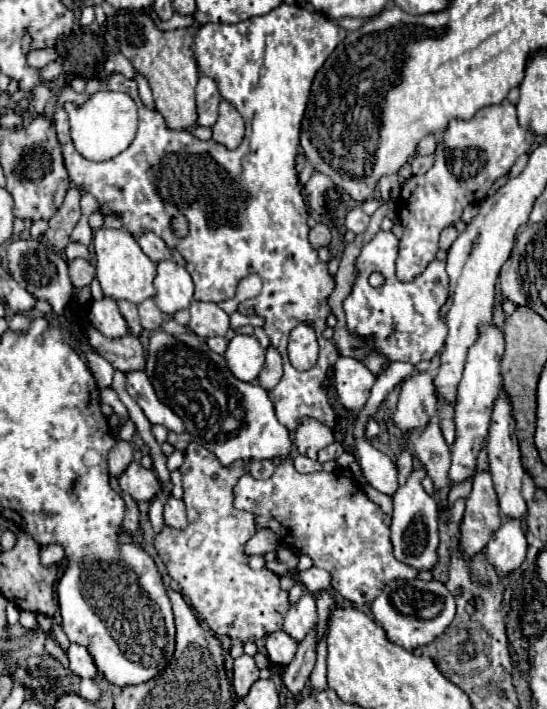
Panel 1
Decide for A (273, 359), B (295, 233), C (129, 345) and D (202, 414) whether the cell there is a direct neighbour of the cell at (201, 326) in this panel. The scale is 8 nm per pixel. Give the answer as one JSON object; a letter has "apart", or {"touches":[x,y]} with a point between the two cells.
{"A":"apart","B":{"touches":[207,301]},"C":"apart","D":{"touches":[196,335]}}

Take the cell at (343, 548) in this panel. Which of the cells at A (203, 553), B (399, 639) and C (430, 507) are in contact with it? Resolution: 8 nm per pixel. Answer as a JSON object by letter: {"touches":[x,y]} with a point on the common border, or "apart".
{"A":{"touches":[256,479]},"B":{"touches":[388,582]},"C":{"touches":[394,553]}}

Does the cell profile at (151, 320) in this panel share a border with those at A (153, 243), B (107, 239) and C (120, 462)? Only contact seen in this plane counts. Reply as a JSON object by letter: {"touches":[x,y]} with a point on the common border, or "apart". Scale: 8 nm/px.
{"A":"apart","B":{"touches":[144,299]},"C":"apart"}

